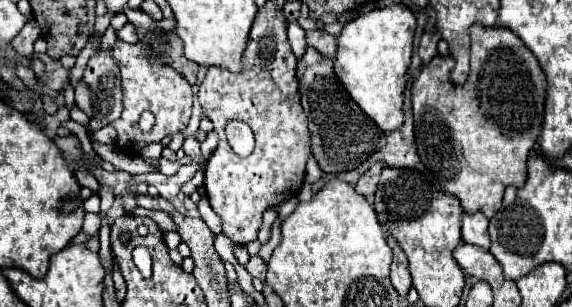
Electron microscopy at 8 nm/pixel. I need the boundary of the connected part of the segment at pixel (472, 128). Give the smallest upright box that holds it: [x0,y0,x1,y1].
[411,24,547,218]

